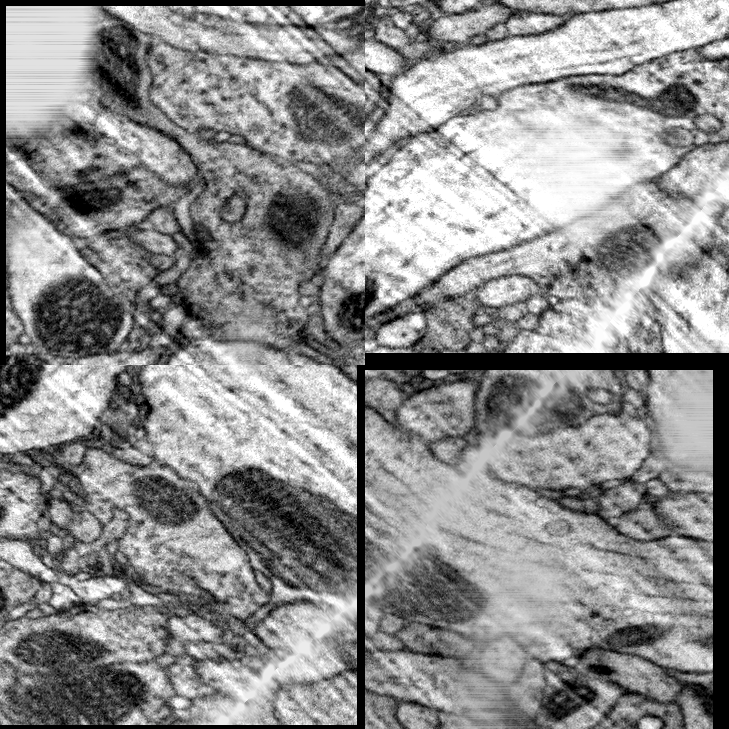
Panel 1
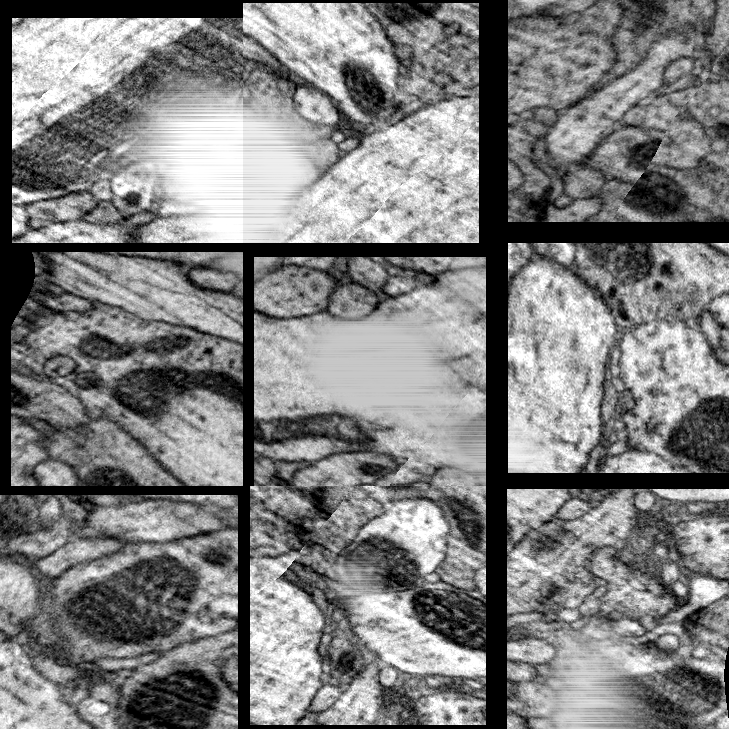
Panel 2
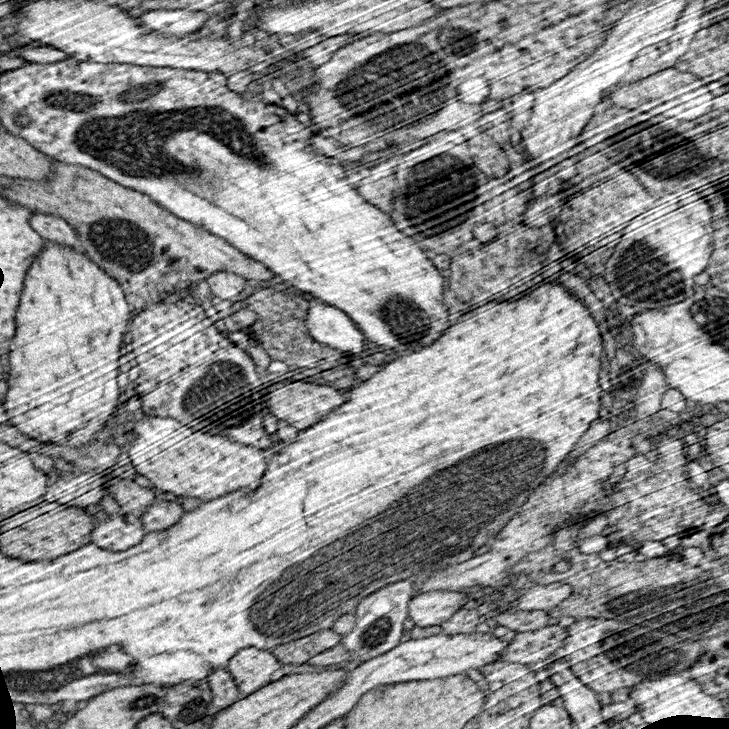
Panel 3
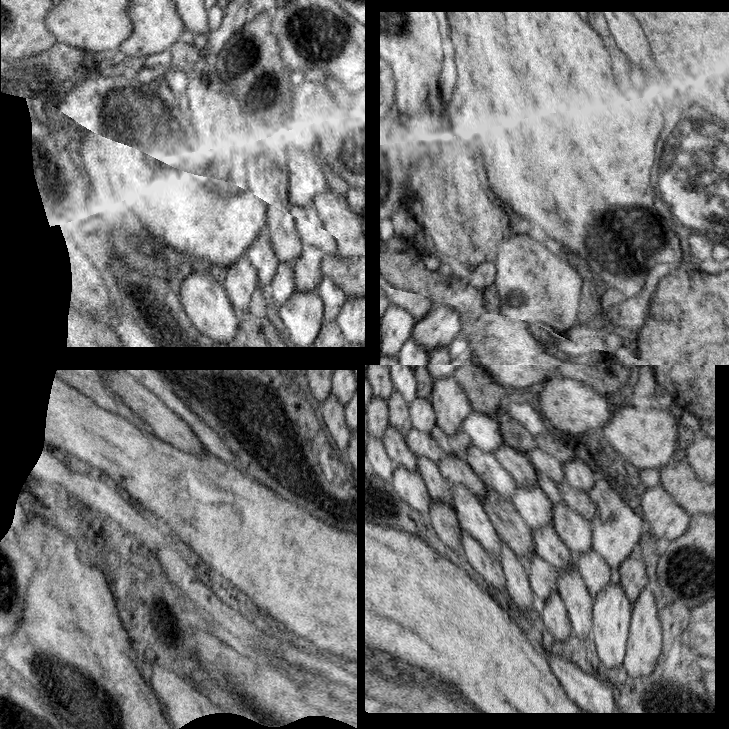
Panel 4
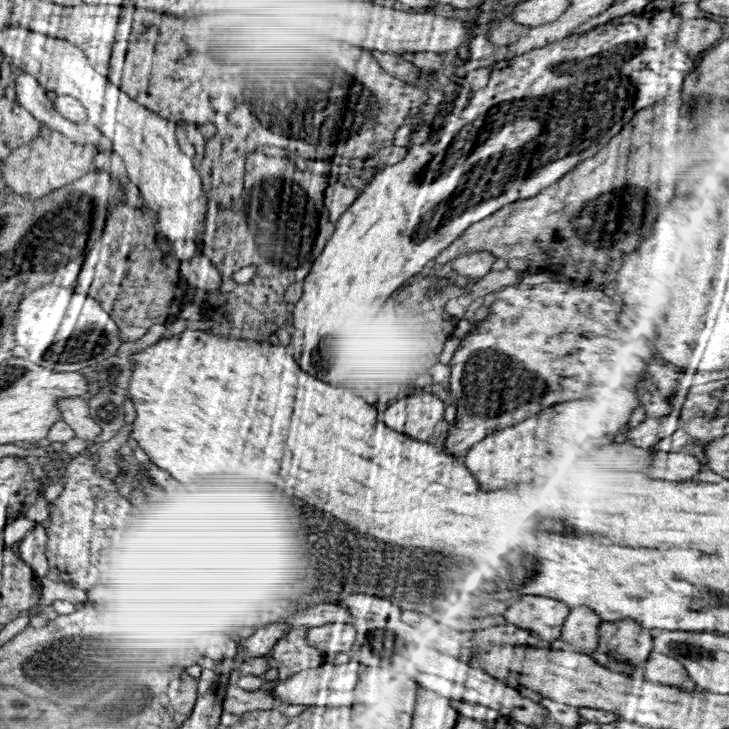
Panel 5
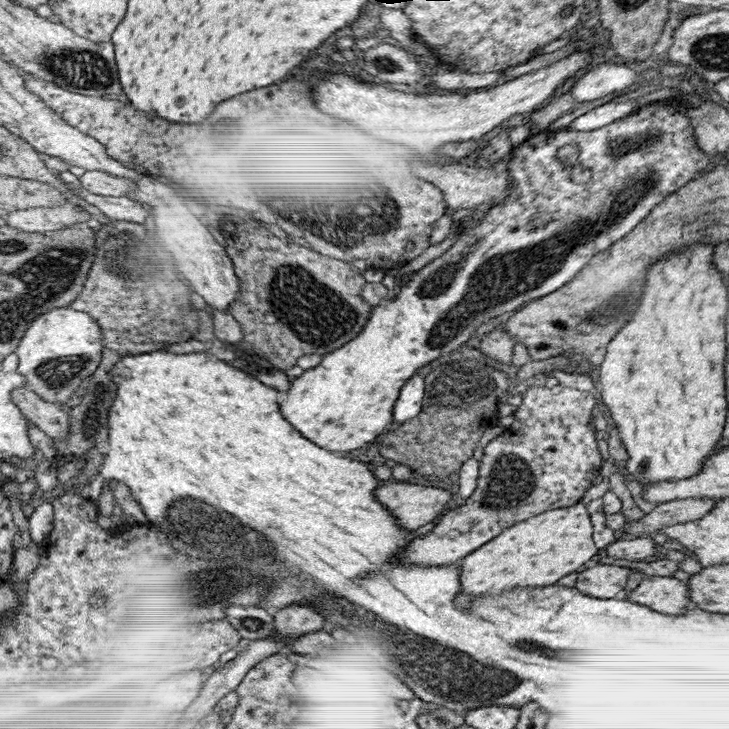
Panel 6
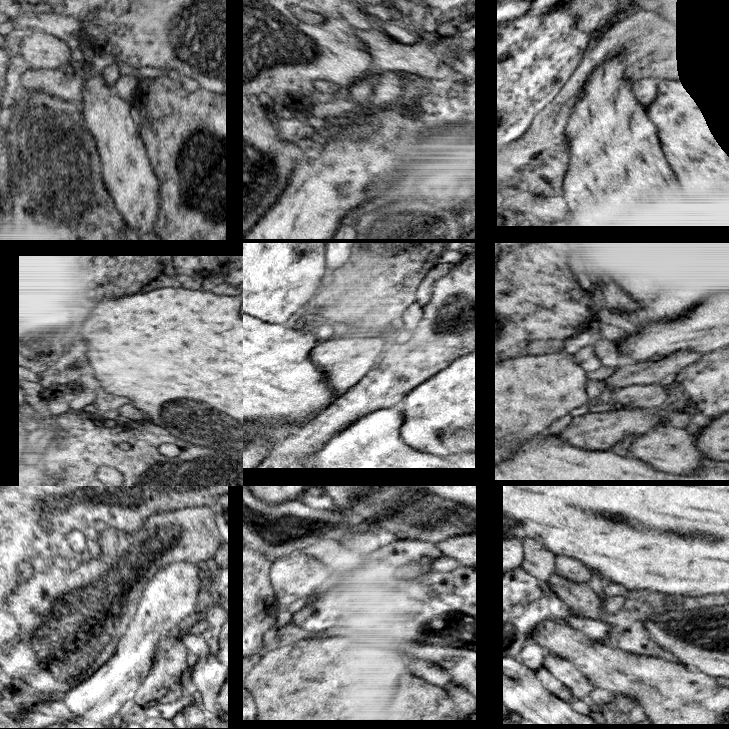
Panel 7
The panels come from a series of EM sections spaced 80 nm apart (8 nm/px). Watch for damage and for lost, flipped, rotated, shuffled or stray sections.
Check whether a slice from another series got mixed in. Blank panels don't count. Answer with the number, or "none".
4

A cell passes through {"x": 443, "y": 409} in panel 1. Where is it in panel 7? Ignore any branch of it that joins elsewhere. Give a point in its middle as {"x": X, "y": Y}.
{"x": 349, "y": 360}

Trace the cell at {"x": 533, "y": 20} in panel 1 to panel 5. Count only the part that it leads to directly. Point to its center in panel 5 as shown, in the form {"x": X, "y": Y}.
{"x": 541, "y": 9}

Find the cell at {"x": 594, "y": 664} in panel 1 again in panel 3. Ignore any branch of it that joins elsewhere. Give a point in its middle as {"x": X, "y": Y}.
{"x": 104, "y": 721}

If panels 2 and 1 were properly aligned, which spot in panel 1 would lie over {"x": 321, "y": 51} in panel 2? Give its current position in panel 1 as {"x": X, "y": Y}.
{"x": 394, "y": 273}

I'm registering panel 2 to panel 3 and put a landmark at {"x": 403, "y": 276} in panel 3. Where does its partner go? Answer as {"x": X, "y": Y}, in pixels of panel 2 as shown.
{"x": 368, "y": 61}

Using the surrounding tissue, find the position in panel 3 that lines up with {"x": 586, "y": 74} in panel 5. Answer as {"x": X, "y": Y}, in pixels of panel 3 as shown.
{"x": 117, "y": 110}

